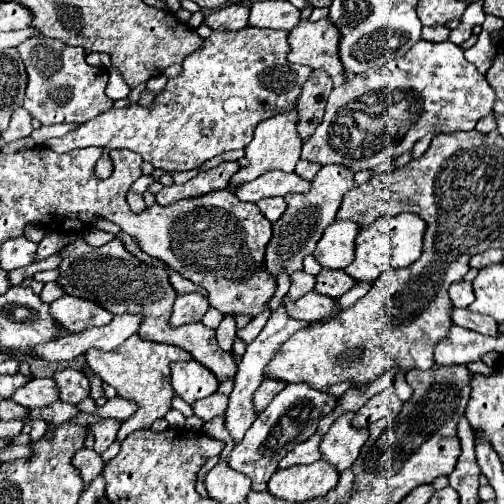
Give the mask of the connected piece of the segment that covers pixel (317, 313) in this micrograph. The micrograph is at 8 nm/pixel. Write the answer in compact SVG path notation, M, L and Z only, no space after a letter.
M310 291L304 297L286 303L286 313L292 319L300 319L300 321L306 321L306 323L326 319L332 309L334 309L334 299L324 297L316 291Z

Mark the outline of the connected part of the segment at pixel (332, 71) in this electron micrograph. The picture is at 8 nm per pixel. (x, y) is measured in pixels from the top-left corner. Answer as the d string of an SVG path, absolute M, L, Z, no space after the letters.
M326 17L320 21L300 21L300 25L288 33L288 61L324 69L330 77L344 75L336 53L336 41L340 41L340 31Z

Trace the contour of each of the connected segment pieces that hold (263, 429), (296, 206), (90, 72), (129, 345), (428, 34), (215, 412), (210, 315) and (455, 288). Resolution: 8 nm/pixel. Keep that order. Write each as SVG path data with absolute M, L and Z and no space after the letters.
M290 383L272 403L256 417L242 441L230 451L226 463L252 479L252 491L266 491L270 475L278 469L280 459L298 443L306 441L316 433L318 421L334 409L334 399L322 391L308 387L306 383Z
M322 167L316 173L308 193L304 193L304 195L290 193L290 195L284 197L288 207L286 207L284 215L278 221L272 223L272 239L266 245L266 253L264 253L264 267L274 279L280 275L282 269L286 269L288 275L302 269L304 257L314 251L314 247L320 241L324 229L336 219L336 213L340 209L344 193L356 187L352 177L354 177L354 173L350 169Z
M32 35L24 43L16 47L18 55L22 57L28 73L28 87L26 87L26 97L24 97L24 109L32 113L42 125L52 125L52 123L84 123L96 117L100 111L106 111L112 107L112 101L104 95L104 85L108 83L108 71L100 67L92 67L86 63L86 53L80 47L68 47L58 39L48 39L44 35Z
M138 335L128 337L118 349L114 351L102 351L102 349L88 349L84 355L86 363L90 361L90 367L94 373L102 377L104 383L112 385L120 397L130 399L138 403L138 411L122 423L118 429L116 441L124 441L128 433L138 429L150 429L152 423L166 415L172 401L172 387L170 387L170 363L172 361L184 361L192 359L190 353L186 353L180 347L172 347L166 343L154 343L154 341L142 341Z
M424 27L422 29L422 39L424 41L444 41L444 39L448 39L448 35L450 35L450 29L446 29L446 27Z
M220 393L204 397L204 399L196 401L196 403L192 403L192 409L194 409L196 417L200 417L204 421L210 421L210 419L222 415L226 407L228 407L228 397L220 395Z
M210 306L204 317L202 318L202 323L212 329L216 329L223 319L223 314L220 313L217 309L214 309Z
M460 281L450 285L450 301L454 307L468 307L474 301L474 289L470 283Z

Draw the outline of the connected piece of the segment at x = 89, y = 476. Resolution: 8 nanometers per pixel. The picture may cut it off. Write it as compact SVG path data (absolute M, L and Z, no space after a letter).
M78 449L74 455L72 455L72 465L76 465L76 469L80 471L84 483L88 485L96 475L100 475L104 463L102 463L102 457L94 451L94 449Z

